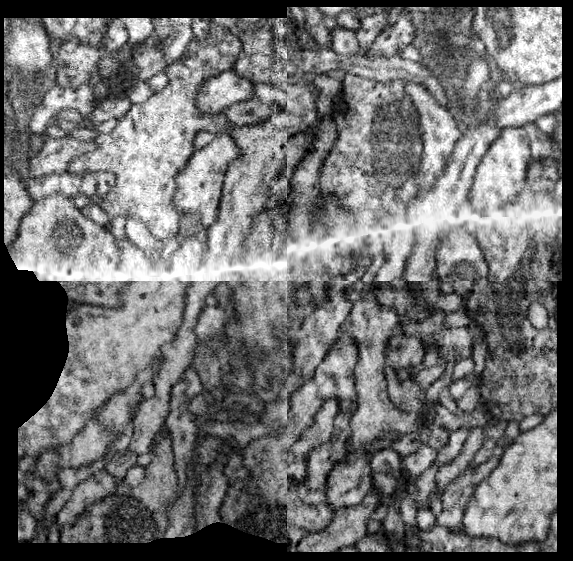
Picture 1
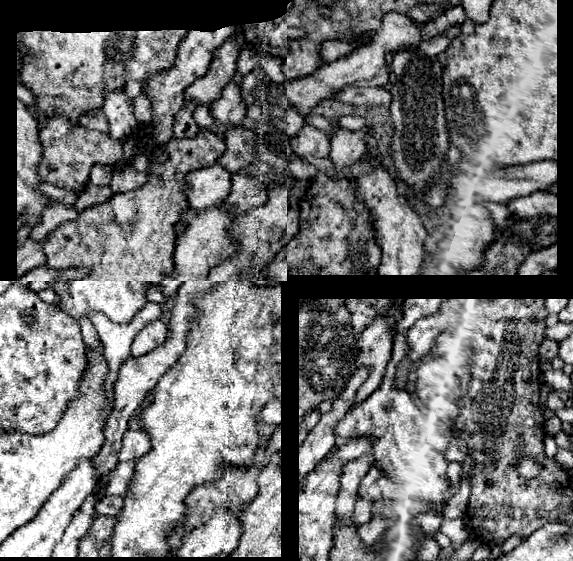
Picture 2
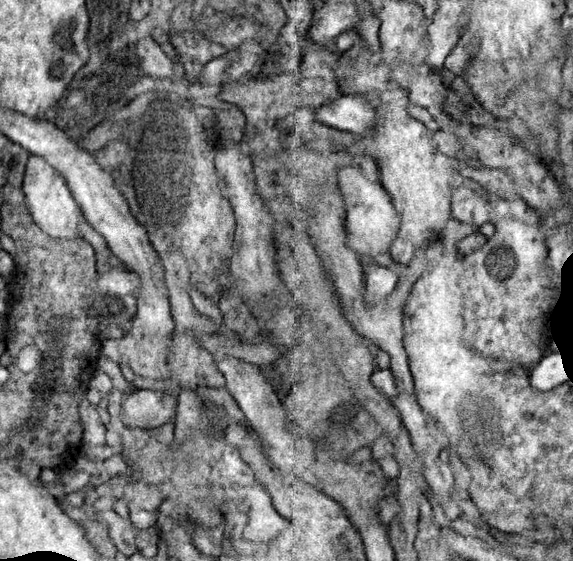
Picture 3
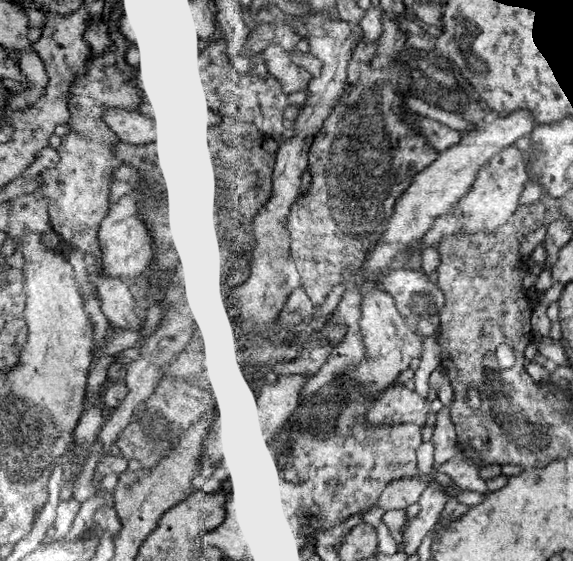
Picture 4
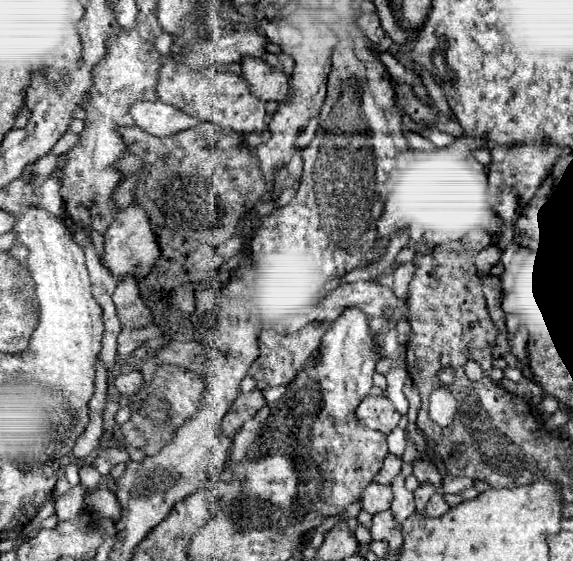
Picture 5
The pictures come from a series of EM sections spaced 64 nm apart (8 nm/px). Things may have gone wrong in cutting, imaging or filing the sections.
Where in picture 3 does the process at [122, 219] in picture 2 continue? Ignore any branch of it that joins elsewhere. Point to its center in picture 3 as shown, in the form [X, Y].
[420, 182]

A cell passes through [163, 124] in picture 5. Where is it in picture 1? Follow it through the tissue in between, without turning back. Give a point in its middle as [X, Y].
[219, 91]

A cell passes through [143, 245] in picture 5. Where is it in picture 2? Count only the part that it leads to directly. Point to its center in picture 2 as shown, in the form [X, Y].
[206, 244]

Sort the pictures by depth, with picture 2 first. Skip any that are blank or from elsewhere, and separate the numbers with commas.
2, 1, 3, 4, 5

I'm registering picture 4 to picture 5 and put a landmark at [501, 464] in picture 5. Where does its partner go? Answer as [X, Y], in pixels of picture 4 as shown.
[534, 453]

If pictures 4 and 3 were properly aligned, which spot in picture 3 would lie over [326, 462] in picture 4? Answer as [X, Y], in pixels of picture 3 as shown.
[210, 463]

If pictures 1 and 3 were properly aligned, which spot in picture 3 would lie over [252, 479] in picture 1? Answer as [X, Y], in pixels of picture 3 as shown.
[338, 541]

